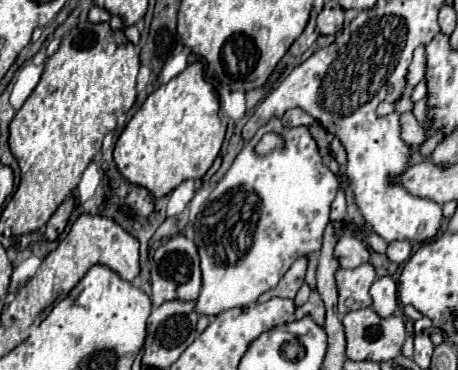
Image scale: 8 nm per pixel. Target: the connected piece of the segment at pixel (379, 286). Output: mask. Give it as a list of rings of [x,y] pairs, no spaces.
[[[390,276],[378,278],[370,288],[370,296],[374,300],[372,308],[376,310],[378,316],[388,318],[396,312],[396,308],[398,308],[398,290],[396,290],[396,284]]]

